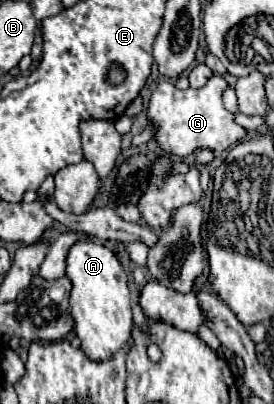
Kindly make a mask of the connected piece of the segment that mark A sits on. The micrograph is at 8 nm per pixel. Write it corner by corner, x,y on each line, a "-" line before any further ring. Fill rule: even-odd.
91,237
79,239
67,253
65,275
71,279
71,315
75,319
75,333
79,333
81,349
87,357
103,361
117,353
129,339
133,327
131,299
127,287
127,273
115,253

